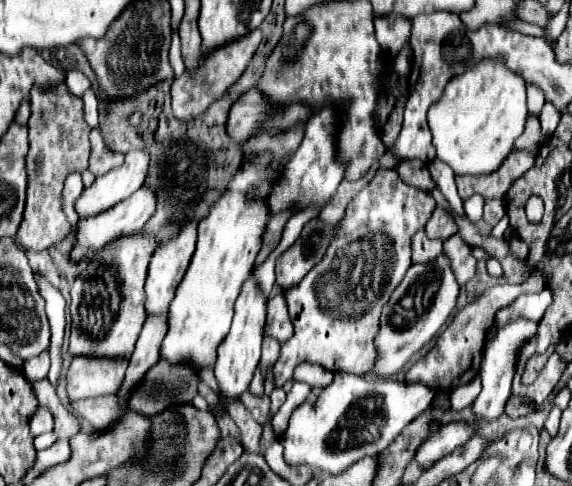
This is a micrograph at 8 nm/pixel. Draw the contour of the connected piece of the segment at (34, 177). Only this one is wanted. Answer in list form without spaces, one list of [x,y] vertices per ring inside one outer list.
[[[64,83],[48,91],[34,87],[30,93],[30,107],[32,115],[28,119],[30,151],[26,157],[26,209],[22,225],[16,233],[16,241],[24,251],[44,251],[54,243],[64,241],[74,229],[62,207],[62,189],[70,173],[80,173],[88,167],[90,125],[84,121],[82,99],[72,95]]]

